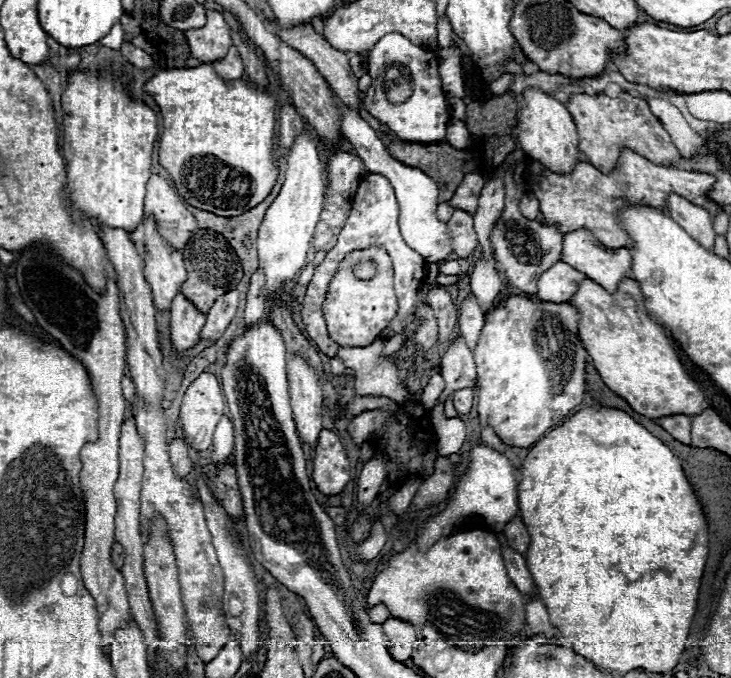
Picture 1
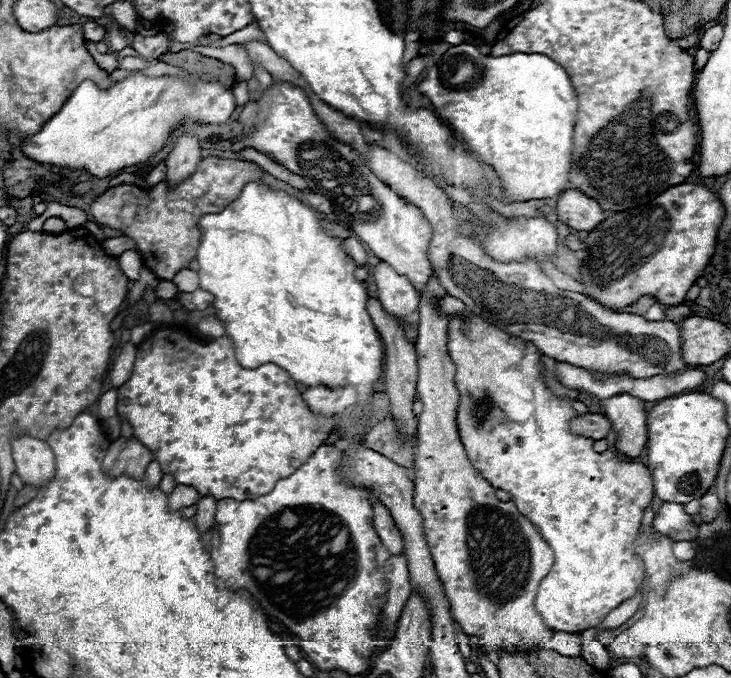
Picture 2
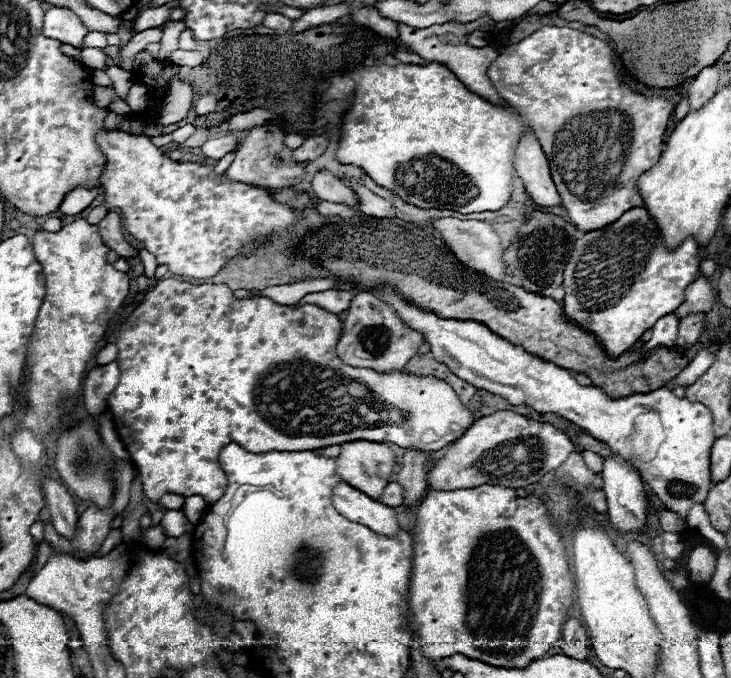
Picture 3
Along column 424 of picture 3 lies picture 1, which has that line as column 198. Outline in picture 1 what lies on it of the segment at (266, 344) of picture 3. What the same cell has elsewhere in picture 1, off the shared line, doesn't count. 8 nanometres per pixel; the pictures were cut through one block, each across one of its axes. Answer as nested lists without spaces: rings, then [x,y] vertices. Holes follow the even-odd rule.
[[[202,372],[186,390],[180,406],[182,432],[194,450],[212,446],[214,428],[224,412],[224,398],[214,374]]]

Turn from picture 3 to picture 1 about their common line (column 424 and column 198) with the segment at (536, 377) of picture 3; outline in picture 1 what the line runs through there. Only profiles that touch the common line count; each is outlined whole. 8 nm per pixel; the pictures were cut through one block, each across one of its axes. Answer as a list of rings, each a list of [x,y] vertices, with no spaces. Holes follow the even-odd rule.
[[[176,294],[176,298],[172,300],[170,314],[172,314],[172,346],[178,352],[194,348],[200,340],[206,316],[200,314],[200,310],[182,294]]]

